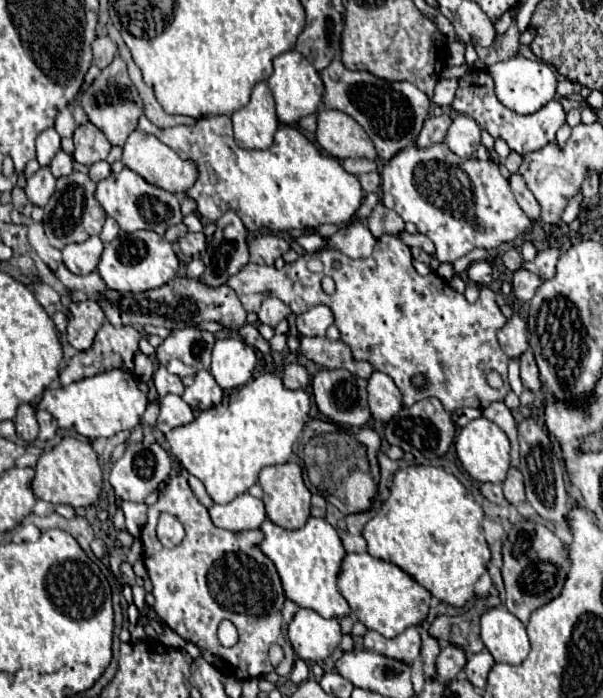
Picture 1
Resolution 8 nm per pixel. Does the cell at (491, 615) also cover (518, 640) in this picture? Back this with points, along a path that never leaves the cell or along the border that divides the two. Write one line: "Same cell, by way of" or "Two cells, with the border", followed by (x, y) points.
Same cell, by way of (505, 619)

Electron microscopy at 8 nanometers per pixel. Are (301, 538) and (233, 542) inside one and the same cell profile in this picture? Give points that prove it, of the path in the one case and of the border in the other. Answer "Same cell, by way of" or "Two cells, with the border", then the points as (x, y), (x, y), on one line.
Two cells, with the border (260, 528), (261, 532), (264, 532), (265, 535), (264, 540), (260, 543), (261, 552), (264, 552), (265, 556), (268, 556), (276, 566), (287, 599)

